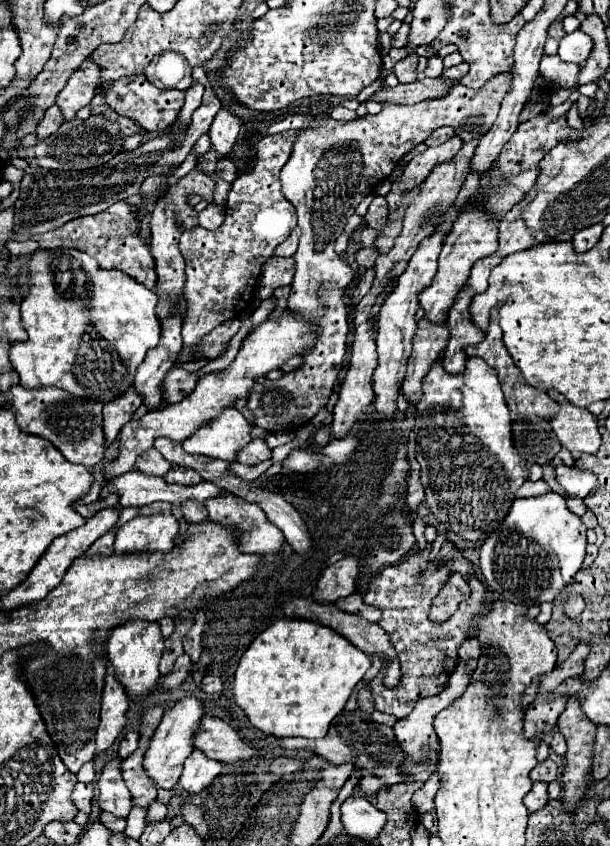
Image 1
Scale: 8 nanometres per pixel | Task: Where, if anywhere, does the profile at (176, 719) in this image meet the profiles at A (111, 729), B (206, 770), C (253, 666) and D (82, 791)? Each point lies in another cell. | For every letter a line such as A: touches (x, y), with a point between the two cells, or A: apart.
A: apart
B: touches (182, 767)
C: apart
D: apart

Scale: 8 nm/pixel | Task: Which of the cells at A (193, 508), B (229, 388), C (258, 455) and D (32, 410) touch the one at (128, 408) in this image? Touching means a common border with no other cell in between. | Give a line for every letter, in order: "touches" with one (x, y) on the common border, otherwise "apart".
A: apart
B: touches (122, 426)
C: apart
D: touches (102, 425)

